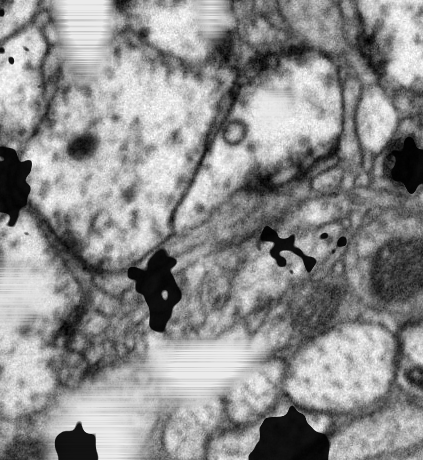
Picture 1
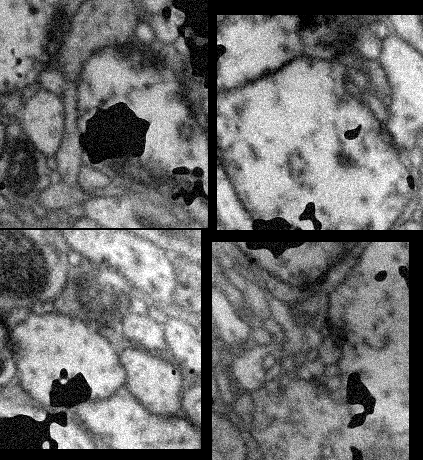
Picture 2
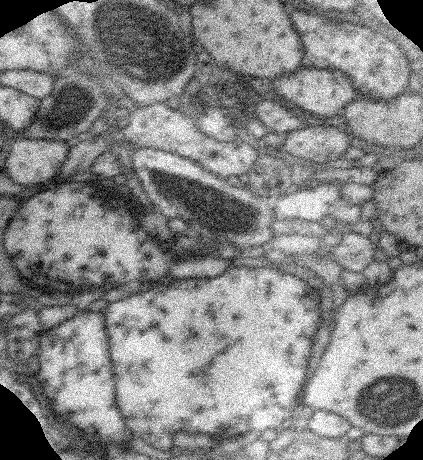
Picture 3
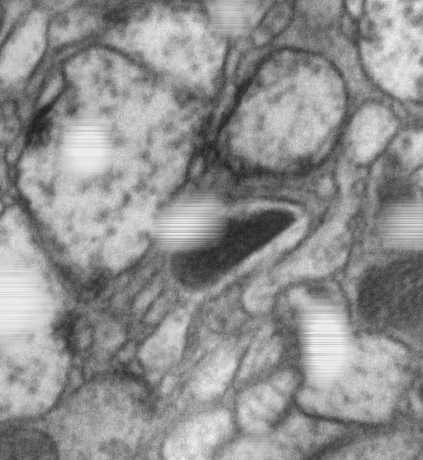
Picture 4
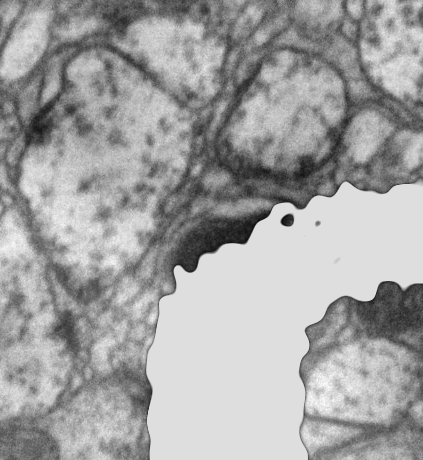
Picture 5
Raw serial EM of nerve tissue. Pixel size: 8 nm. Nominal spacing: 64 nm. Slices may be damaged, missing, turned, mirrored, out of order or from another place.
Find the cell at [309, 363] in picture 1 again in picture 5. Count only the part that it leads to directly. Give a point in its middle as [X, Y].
[372, 384]

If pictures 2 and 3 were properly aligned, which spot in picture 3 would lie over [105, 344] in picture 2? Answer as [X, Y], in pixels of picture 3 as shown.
[258, 79]

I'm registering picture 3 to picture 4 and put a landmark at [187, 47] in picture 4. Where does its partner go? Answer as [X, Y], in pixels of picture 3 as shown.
[78, 358]

